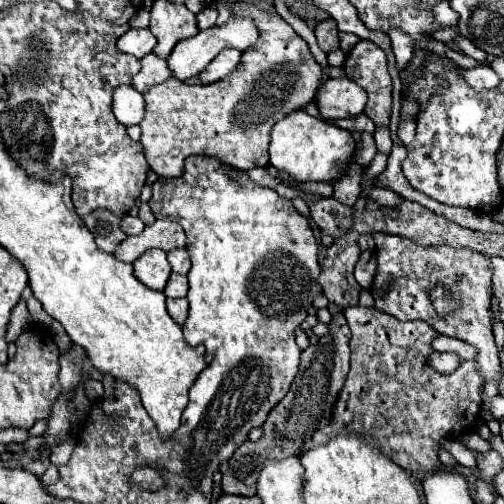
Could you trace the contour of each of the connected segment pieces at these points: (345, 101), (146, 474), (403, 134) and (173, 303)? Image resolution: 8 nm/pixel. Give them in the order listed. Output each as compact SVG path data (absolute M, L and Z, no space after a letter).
M329 78L317 90L315 102L321 118L337 120L361 114L367 104L367 94L349 78Z
M139 466L139 468L135 468L135 472L131 474L131 484L137 484L137 486L141 486L141 488L147 488L147 490L151 490L151 492L155 492L155 490L159 490L159 488L163 488L163 478L159 476L159 472L155 470L155 468L147 468L147 466Z
M401 116L399 126L397 126L397 134L399 134L399 138L403 140L405 146L413 144L413 138L415 138L415 122L413 122L413 120L405 120L405 118Z
M169 298L169 300L167 300L167 310L169 310L171 318L173 318L177 324L183 324L183 322L187 320L189 302L187 302L187 298L179 298L179 300Z

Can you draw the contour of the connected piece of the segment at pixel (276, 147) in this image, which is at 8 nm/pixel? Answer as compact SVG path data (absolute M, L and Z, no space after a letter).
M305 110L287 114L271 128L271 144L269 144L271 166L289 172L299 182L339 180L341 172L337 168L337 162L345 164L353 156L353 150L355 150L355 138L351 136L351 132L331 122L313 118Z

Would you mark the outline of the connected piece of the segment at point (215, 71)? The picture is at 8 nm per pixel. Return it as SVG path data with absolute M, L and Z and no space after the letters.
M225 48L217 54L217 58L199 74L203 84L213 84L217 80L223 80L227 74L233 72L233 68L239 64L241 52L233 48Z

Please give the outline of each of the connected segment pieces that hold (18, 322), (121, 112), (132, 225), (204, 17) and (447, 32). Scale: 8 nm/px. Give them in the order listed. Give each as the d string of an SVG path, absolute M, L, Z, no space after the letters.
M19 300L17 306L11 312L11 320L7 324L7 342L15 342L15 338L27 328L27 324L31 322L31 316L27 312L25 300Z
M121 86L113 92L113 114L125 126L139 124L143 120L145 100L133 86Z
M123 216L119 226L121 226L121 230L123 230L125 234L129 234L129 236L131 236L131 234L141 234L141 230L145 228L145 224L143 224L137 216Z
M205 8L205 10L201 10L197 14L197 28L199 30L207 30L207 28L211 28L215 24L215 20L217 20L217 10Z
M445 28L445 30L439 30L439 32L431 34L431 38L433 38L433 40L445 42L445 44L453 44L453 42L457 40L457 36L459 36L457 28Z

